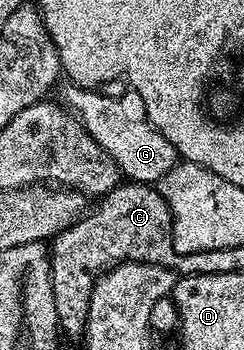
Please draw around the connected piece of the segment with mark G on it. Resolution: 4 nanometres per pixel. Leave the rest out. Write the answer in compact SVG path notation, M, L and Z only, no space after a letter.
M68 85L64 91L63 106L79 119L104 152L120 166L121 176L134 183L159 184L161 177L170 173L178 161L174 145L154 129L154 125L135 106L123 103L112 95L103 95L100 89L85 89Z

